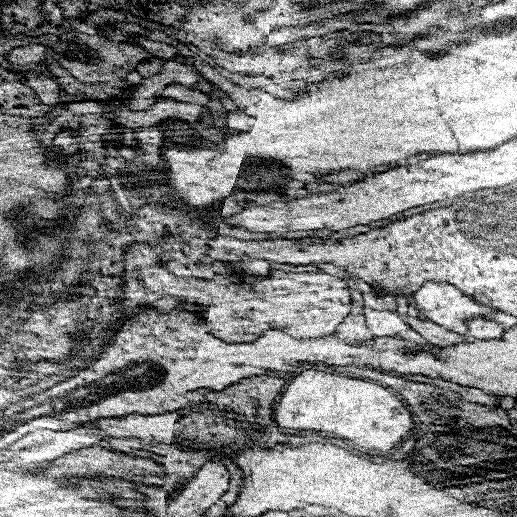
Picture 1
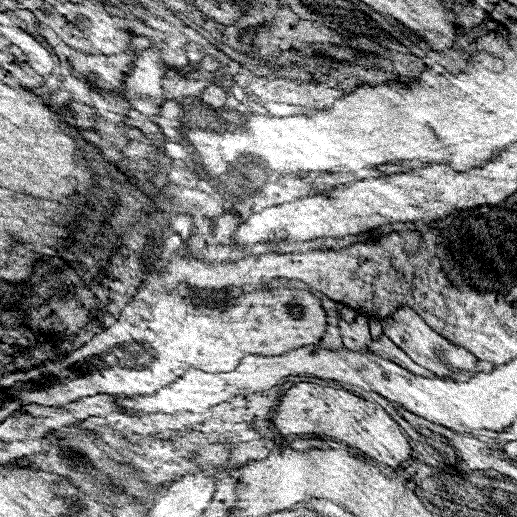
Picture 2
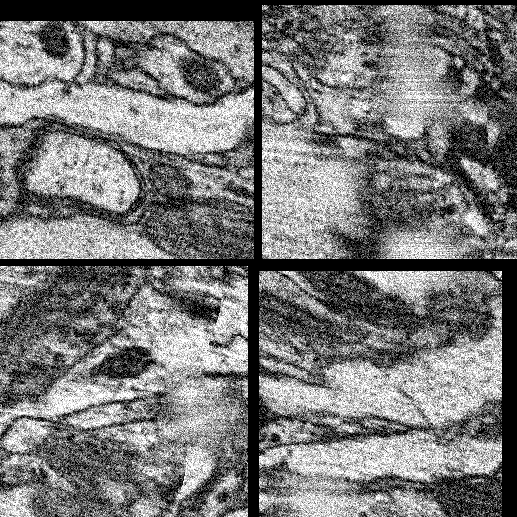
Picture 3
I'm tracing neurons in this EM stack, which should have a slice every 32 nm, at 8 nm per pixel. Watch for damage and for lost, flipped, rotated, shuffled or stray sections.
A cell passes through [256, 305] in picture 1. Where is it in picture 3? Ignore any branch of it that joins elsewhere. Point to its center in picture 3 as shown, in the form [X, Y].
[163, 338]

